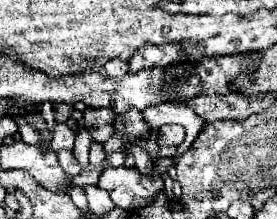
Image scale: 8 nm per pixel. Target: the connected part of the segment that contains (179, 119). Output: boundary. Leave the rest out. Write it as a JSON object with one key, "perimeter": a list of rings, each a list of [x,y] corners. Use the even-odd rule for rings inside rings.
{"perimeter":[[[155,104],[143,110],[143,118],[149,124],[149,128],[161,128],[163,124],[181,124],[187,132],[185,144],[179,146],[179,156],[193,144],[199,130],[203,128],[201,118],[191,110],[185,108],[185,104]]]}

